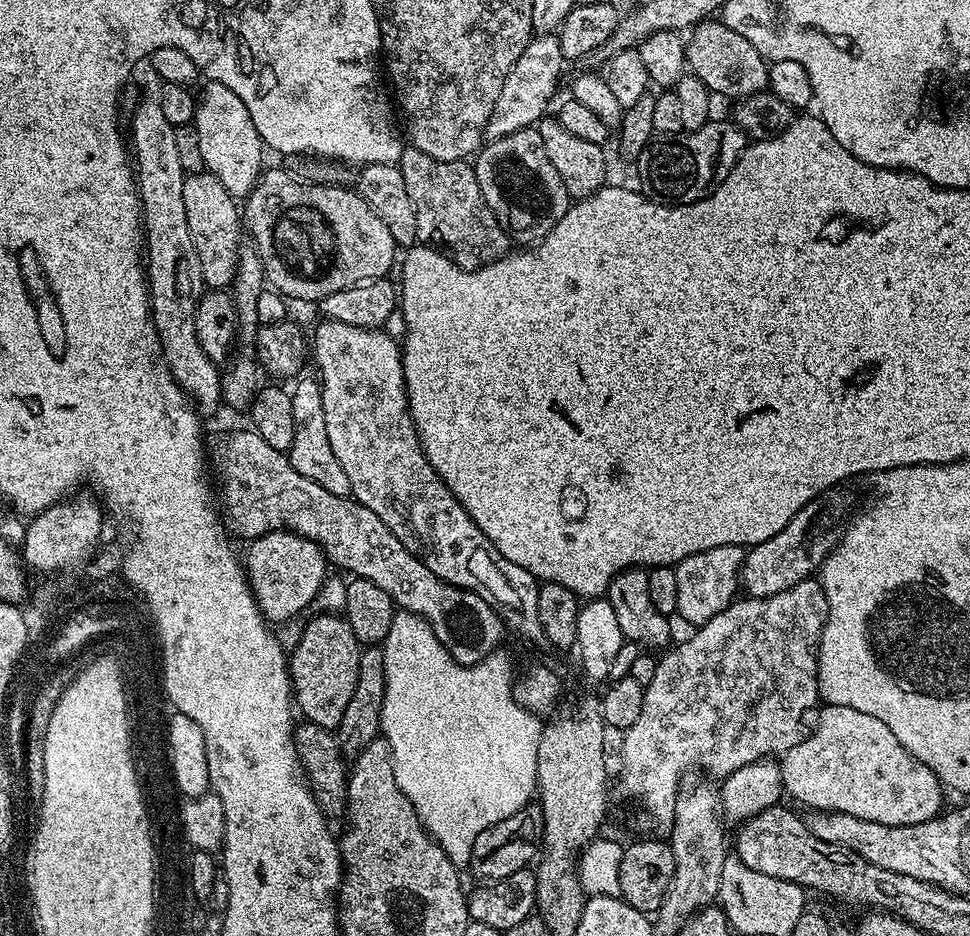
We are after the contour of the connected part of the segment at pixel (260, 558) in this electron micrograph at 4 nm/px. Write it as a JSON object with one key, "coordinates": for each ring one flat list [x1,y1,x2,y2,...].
{"coordinates":[[271,532,262,534,247,547,248,584,265,620,273,625,284,624,287,620,294,619,303,608,313,607,330,572,327,556,313,540,307,540,305,536,293,532]]}

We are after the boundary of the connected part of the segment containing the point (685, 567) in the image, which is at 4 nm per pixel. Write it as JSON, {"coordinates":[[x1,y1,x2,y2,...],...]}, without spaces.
{"coordinates":[[739,544,716,546,714,550,704,550,692,554,682,563,675,565,678,578,678,606,676,612,686,623,699,626,710,622,722,610,737,599,740,588,740,567,744,564,745,549]]}

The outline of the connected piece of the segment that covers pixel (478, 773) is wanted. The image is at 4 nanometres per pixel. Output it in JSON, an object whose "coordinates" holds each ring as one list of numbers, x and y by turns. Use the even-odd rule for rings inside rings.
{"coordinates":[[403,610,397,611,394,622,390,626,390,634,386,634,382,647,384,649,384,665,386,666,386,698,382,702,380,731,383,740,390,746,394,778,398,782,402,794,406,794,406,798,414,806,425,830,435,838,438,846,442,846,446,858,450,858,450,862,457,866,467,865,471,861,472,847,478,834,482,834,482,830,504,820,504,732,506,731,504,716,528,716,532,713,522,707,512,693,514,683,512,660,504,653,504,650,497,650,491,652,485,660,477,664,459,664,446,650,446,646,442,646,442,642,438,642,428,621,422,619,418,614]]}

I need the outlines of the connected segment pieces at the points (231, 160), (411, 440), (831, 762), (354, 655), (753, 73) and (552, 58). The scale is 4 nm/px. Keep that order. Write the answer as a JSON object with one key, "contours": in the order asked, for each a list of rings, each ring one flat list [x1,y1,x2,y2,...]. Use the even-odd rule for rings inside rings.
{"contours":[[[217,80,204,82,200,92,196,94,195,118,193,124,198,130,199,153,202,154,203,165,214,173,227,188,227,192,240,200,255,187,264,165,262,166,262,150,264,143,254,129,253,119,241,98,228,86]],[[327,318,321,319,321,321,321,324,316,328,314,356,316,352,316,364,320,367,318,379,322,390,322,414,326,414,326,436,330,438,330,448,334,450,334,456,338,458,338,464,342,466,342,470,346,470,346,478,350,478,351,495,362,506,374,510,374,514,378,514,378,518,382,518,382,522,386,522,386,526,392,531,394,538,398,538,398,542,402,542,402,546,406,546,406,550,410,550,412,556,417,556,438,579,443,580,445,584,453,584,459,588,472,588,475,586,477,589,483,590,487,599,502,613,503,619,511,631,513,628,514,631,521,632,526,639,543,645,545,643,544,631,542,630,542,622,538,622,538,590,540,589,540,584,536,577,531,576,522,566,510,562,510,558,503,556,490,542,490,538,486,538,486,534,482,534,482,530,478,530,478,526,470,518,470,514,466,514,464,507,456,501,454,494,444,485,442,478,434,470,434,466,430,466,430,462,422,450,416,427,412,421,412,415,408,409,408,394,404,391,404,362,401,345,393,337,389,336,387,331,379,328,350,326,350,322,338,322]],[[824,704,823,707,819,709,819,712,820,717,816,720,816,729,814,729,809,736,807,733,789,752,783,753,782,759,779,761,784,790,789,797,792,795,798,803,805,804,805,809,808,810,850,814,859,820,869,820,870,822,885,824,887,828,890,826,914,826,927,820,933,820,935,816,941,815,942,807,940,808,940,803,943,802,946,792,939,778,937,778,925,764,918,762,916,758,909,754,906,746,902,746,902,742,898,742,898,738,894,738,894,733,891,732,890,726,886,726,886,722,878,722,878,718,874,718,874,714,862,714,860,710,850,710,848,706]],[[317,614,304,628,300,636,300,645,290,654,290,675,292,677,292,694,295,707,304,715,303,719,310,724,317,724,329,730,339,729,342,714,354,694,354,682,358,682,358,662,362,645,356,639,354,630,347,619,340,614]],[[723,19,701,20,687,33,684,59,691,75,699,78,708,87,709,93,717,97,743,98,768,88,769,61,762,54,758,54,758,50,754,50,754,45,746,42,742,34,734,34,734,30,730,30,730,26,726,26]],[[536,34,529,39,522,50,518,62,506,74,506,82,502,82,502,91,498,93,498,102,494,102,494,110,490,114,488,124,484,127,484,140,508,138,523,128,539,125,545,119,548,103,556,92,556,83,560,80,560,71,566,67,566,61,560,41,552,34]]]}

